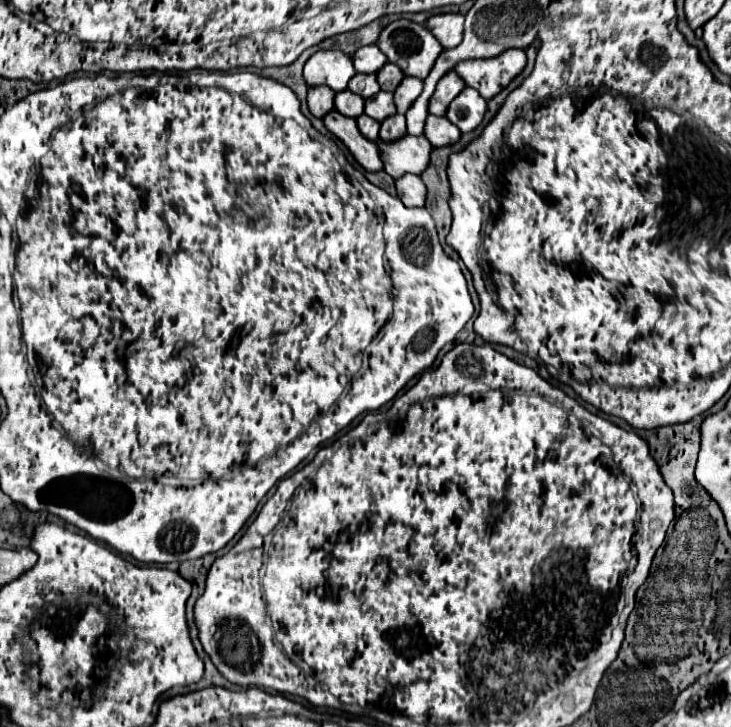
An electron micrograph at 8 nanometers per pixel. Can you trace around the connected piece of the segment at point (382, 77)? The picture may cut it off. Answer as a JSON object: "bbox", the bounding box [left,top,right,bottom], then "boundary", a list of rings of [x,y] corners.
{"bbox":[377,64,403,92],"boundary":[[[385,64],[383,70],[377,72],[377,82],[381,84],[381,90],[387,90],[387,92],[395,92],[395,86],[399,86],[399,82],[403,80],[403,72],[399,70],[399,66],[395,64]]]}

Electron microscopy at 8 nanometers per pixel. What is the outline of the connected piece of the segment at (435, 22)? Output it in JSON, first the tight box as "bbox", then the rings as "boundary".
{"bbox":[425,14,463,48],"boundary":[[[461,14],[431,16],[425,28],[439,40],[443,48],[455,48],[463,40],[463,16]]]}

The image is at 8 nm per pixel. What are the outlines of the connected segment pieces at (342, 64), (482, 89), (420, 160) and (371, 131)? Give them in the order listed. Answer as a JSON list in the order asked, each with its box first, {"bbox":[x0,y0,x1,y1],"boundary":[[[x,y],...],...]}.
[{"bbox":[303,50,357,92],"boundary":[[[335,50],[315,52],[303,70],[307,86],[329,86],[335,92],[347,90],[349,80],[357,74],[351,58]]]},{"bbox":[455,50,527,100],"boundary":[[[505,50],[497,58],[459,62],[455,72],[465,80],[469,88],[475,88],[485,100],[495,98],[503,88],[517,78],[527,66],[523,50]]]},{"bbox":[377,136,433,180],"boundary":[[[403,136],[397,142],[377,142],[381,148],[385,172],[395,180],[403,174],[423,174],[429,166],[429,154],[433,150],[425,136]]]},{"bbox":[357,114,379,140],"boundary":[[[363,114],[363,116],[359,116],[357,118],[357,124],[359,124],[359,130],[361,130],[361,134],[365,136],[365,138],[369,138],[369,140],[379,140],[379,122],[375,122],[373,118],[369,118],[367,114]]]}]

